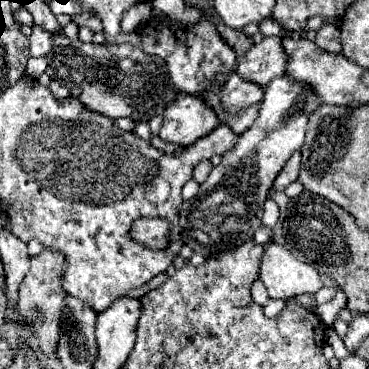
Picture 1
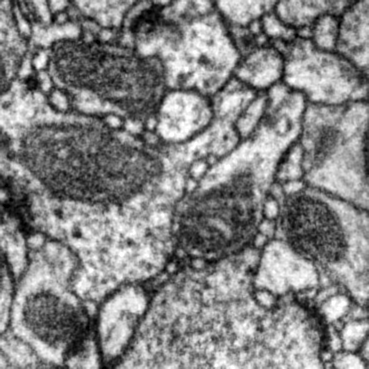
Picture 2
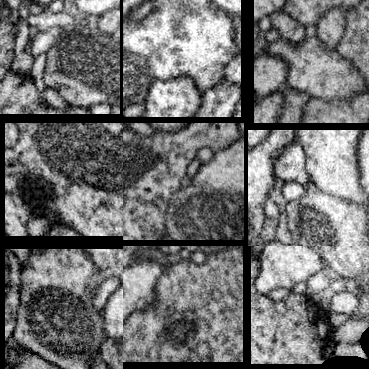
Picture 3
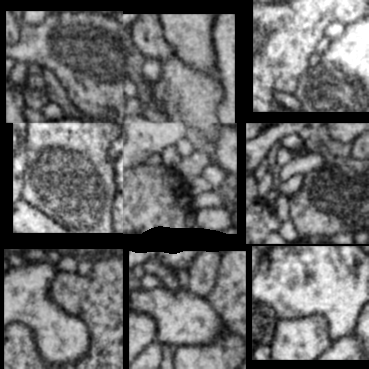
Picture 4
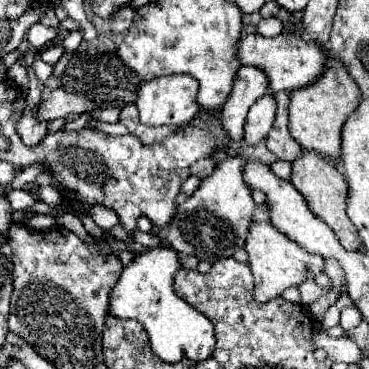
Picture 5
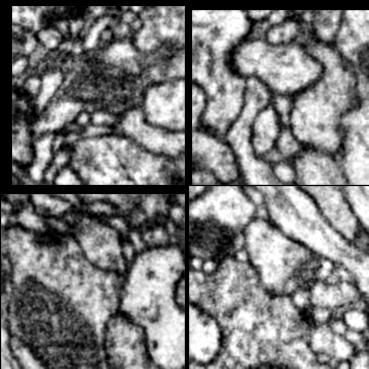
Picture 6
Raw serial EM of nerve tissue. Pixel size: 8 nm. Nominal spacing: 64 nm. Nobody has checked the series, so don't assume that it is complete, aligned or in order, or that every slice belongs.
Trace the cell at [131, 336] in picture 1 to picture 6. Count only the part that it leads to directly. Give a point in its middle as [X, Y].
[175, 340]

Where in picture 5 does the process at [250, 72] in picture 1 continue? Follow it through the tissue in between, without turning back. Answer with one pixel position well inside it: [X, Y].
[251, 84]

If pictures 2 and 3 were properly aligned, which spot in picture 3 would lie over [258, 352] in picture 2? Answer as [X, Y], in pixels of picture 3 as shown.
[263, 347]

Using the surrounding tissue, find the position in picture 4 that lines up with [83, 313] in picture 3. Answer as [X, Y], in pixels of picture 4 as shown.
[90, 175]

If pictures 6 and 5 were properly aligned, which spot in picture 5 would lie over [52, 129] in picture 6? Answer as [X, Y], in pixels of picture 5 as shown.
[40, 124]

